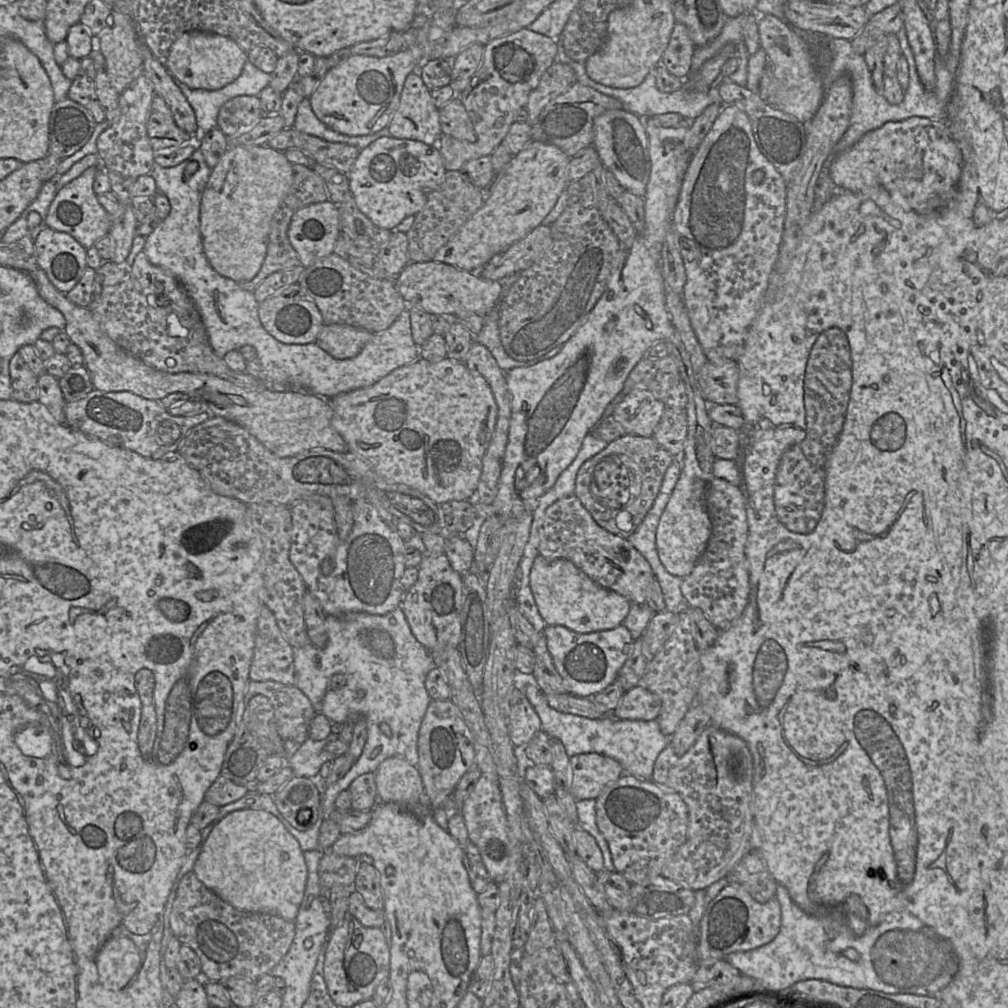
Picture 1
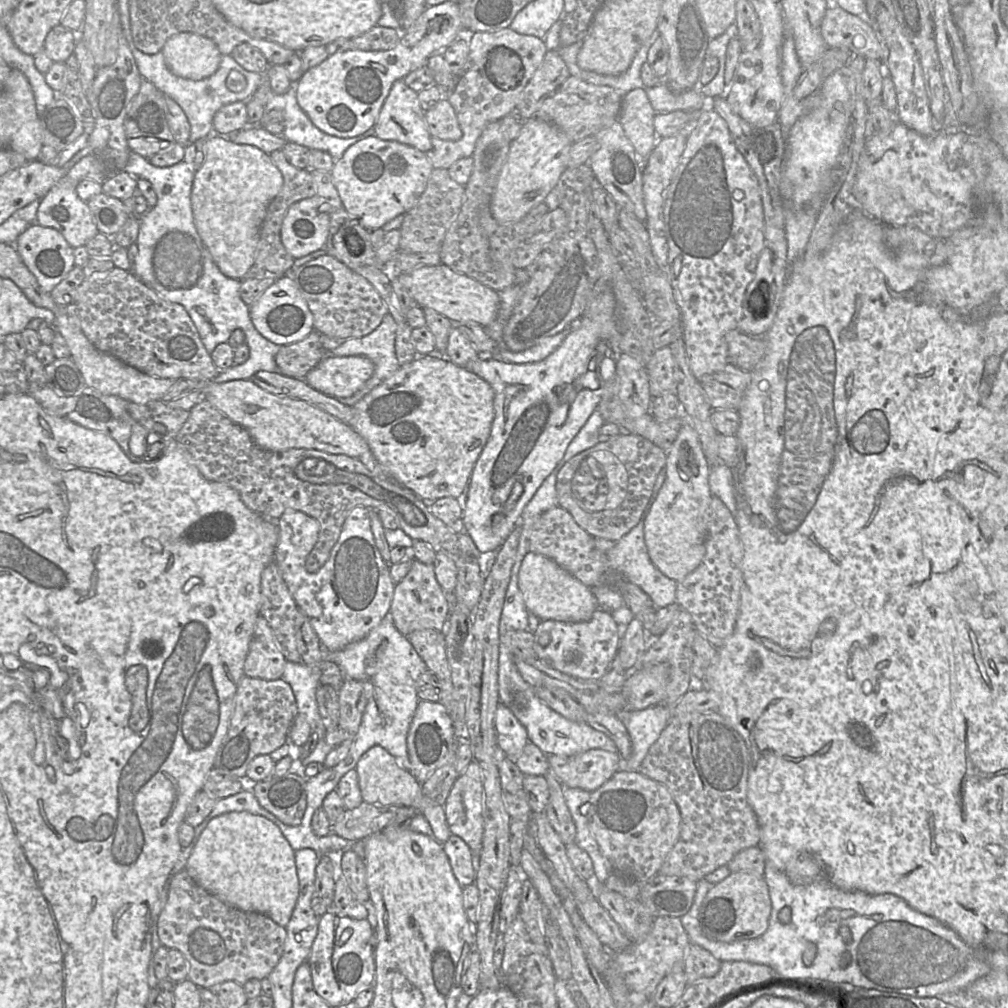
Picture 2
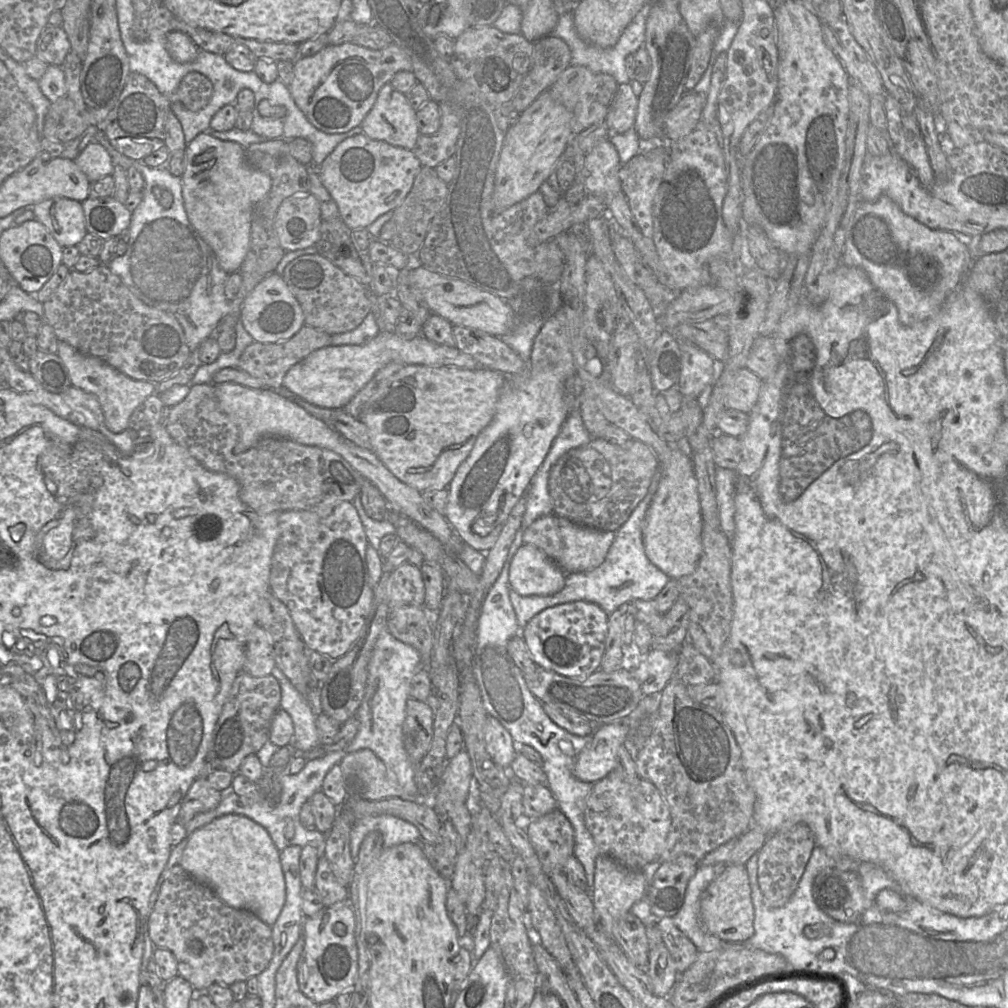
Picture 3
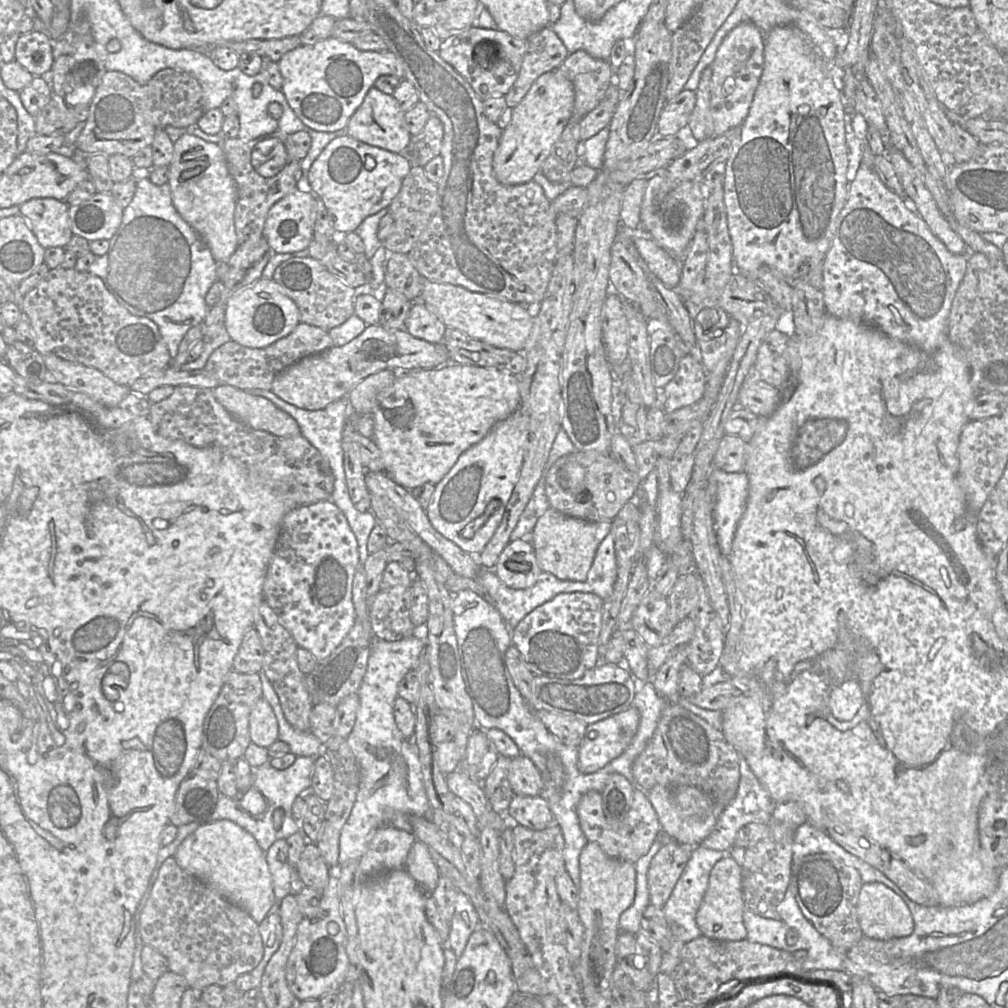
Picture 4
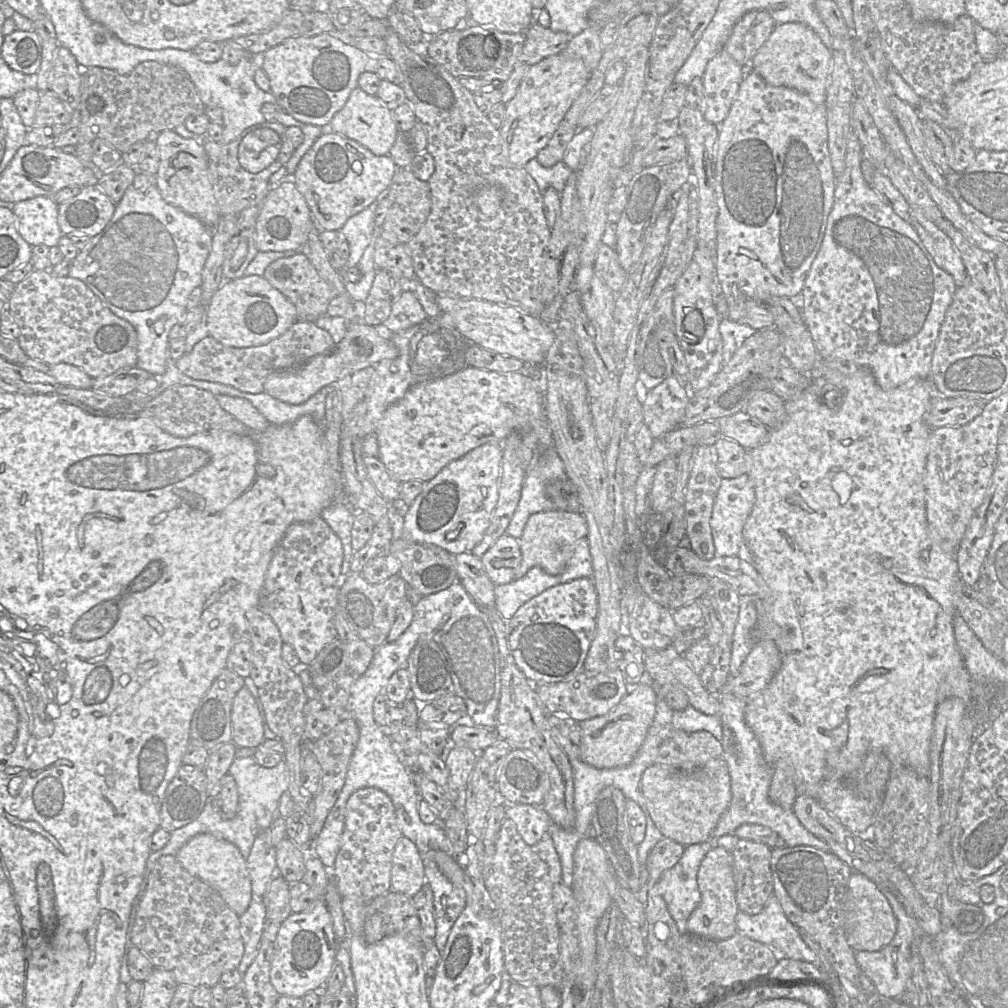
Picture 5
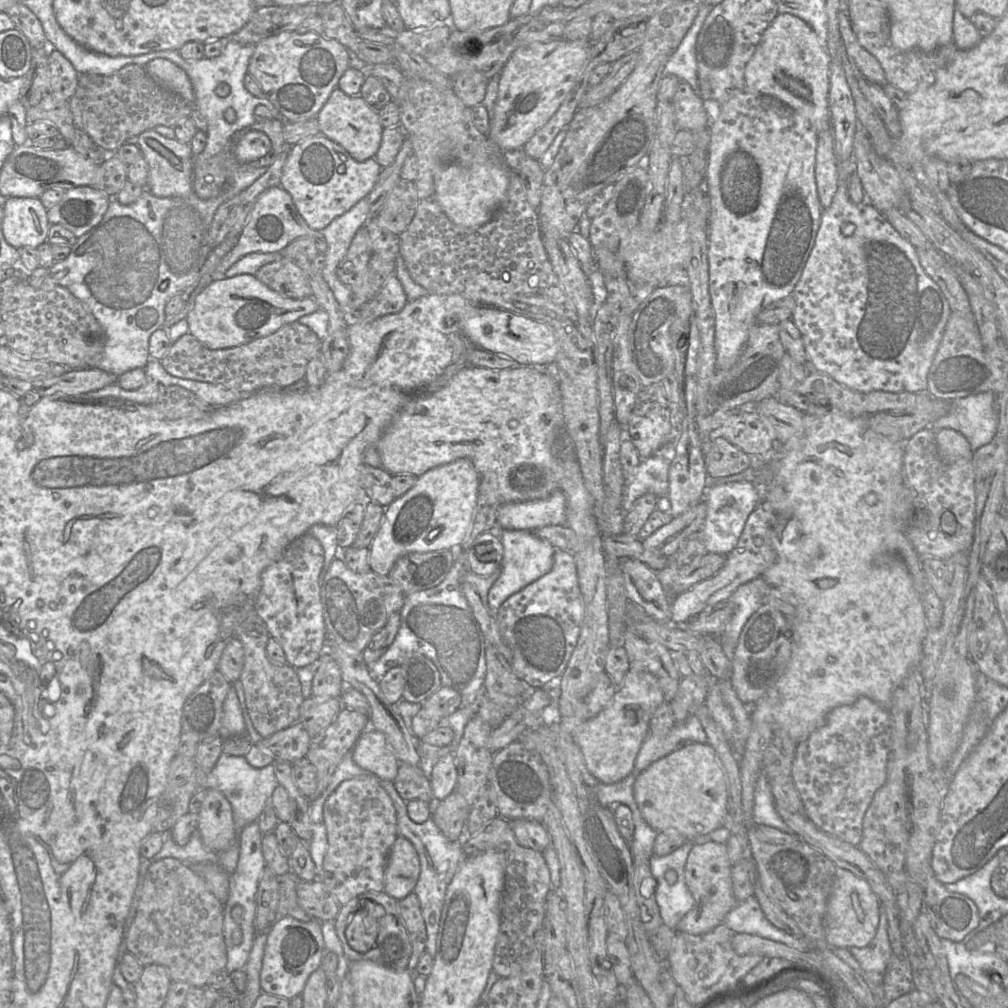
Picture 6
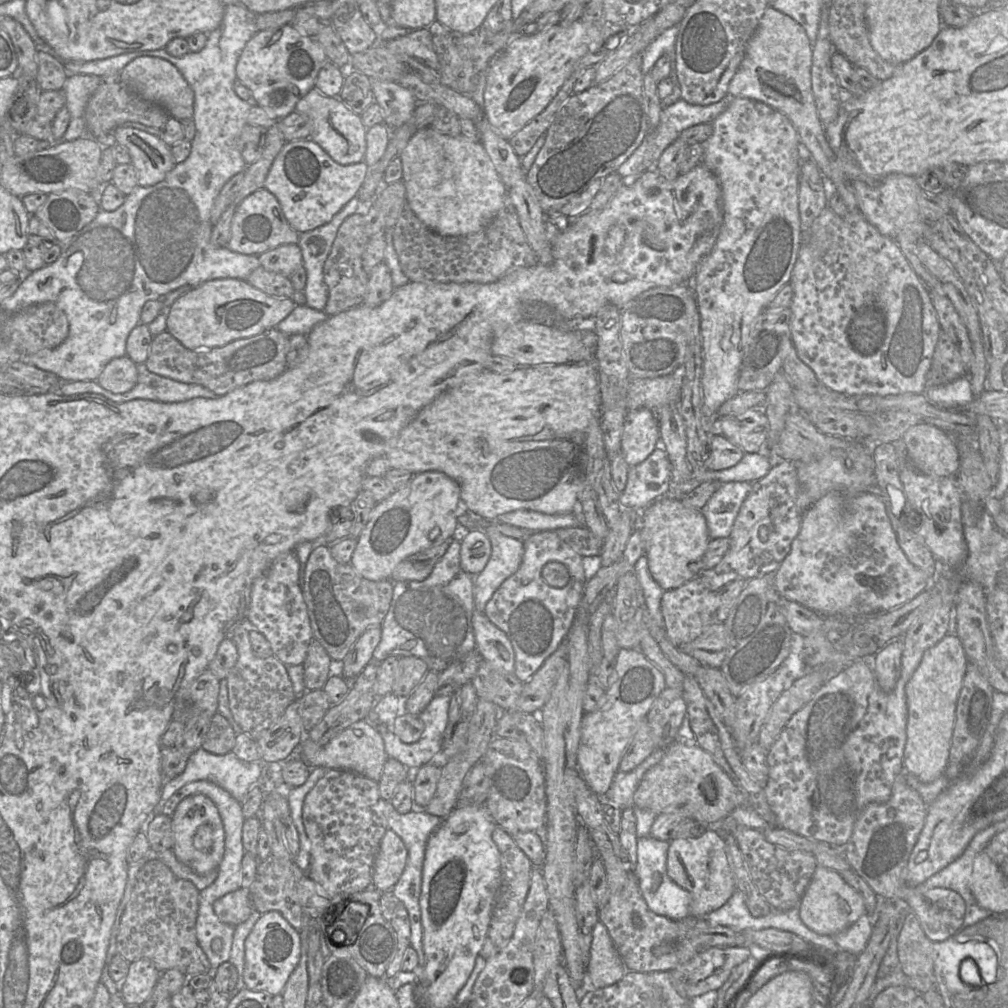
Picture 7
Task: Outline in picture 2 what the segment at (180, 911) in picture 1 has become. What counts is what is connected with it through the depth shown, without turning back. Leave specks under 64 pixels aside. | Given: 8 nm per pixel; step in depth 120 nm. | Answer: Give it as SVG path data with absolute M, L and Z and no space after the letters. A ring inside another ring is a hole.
M185 870L173 875L170 880L167 899L157 919L156 933L164 947L182 953L189 966L186 979L199 988L212 988L225 981L243 985L251 979L266 978L283 953L287 935L285 927L278 925L267 915L242 911L223 903L199 886Z

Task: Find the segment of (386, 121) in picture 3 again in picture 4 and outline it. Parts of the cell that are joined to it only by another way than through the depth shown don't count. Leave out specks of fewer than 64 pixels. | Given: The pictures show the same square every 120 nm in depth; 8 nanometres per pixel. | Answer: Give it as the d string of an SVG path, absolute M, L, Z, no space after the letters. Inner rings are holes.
M375 87L369 89L362 104L350 117L346 132L358 141L393 153L406 149L412 137L405 121L405 112L399 102L392 95L384 94Z

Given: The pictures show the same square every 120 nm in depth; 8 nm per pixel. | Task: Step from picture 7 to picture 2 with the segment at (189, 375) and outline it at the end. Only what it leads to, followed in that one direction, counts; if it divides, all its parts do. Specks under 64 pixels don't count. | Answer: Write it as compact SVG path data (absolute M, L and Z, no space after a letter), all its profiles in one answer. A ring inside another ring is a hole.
M313 330L299 342L280 346L275 357L278 372L294 379L304 379L326 354L331 354L323 348L320 337L321 334Z

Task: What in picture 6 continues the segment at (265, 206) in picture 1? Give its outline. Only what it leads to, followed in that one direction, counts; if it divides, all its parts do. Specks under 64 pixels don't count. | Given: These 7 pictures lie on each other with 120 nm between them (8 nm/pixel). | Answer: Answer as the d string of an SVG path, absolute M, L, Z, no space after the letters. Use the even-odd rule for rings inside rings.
M154 130L141 133L135 140L148 164L146 189L157 197L186 197L193 193L193 155L190 144L166 138Z

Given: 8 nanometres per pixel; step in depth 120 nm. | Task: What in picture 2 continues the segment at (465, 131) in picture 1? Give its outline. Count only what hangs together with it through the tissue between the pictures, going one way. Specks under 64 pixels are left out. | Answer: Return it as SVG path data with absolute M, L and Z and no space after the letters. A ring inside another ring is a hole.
M441 99L432 109L425 111L424 117L431 137L448 141L461 139L462 130L447 99Z

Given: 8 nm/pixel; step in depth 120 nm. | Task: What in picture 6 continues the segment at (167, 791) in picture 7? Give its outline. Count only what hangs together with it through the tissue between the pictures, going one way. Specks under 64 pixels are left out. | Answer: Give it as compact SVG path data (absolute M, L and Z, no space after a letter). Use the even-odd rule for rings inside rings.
M222 754L211 772L202 780L198 774L198 787L220 791L232 806L237 832L250 823L256 822L263 810L270 806L270 798L277 782L274 764L262 768L251 766L244 756Z

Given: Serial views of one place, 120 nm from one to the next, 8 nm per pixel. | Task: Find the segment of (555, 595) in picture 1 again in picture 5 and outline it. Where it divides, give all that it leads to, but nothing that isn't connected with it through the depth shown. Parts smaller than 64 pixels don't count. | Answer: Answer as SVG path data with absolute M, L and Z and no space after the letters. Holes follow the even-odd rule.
M504 534L480 557L484 569L495 585L514 581L514 571L521 563L517 538Z

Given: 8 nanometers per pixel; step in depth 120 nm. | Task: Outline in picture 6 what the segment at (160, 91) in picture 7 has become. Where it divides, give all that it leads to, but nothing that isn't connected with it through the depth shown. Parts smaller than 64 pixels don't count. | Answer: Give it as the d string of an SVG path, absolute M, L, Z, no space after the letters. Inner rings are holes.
M154 59L144 65L147 74L158 83L195 105L193 85L186 72L167 59Z

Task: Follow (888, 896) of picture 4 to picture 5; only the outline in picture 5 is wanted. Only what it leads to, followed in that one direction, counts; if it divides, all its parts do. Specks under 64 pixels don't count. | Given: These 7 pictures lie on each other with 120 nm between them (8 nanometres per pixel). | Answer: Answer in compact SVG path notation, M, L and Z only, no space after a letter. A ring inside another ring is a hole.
M853 872L843 902L843 929L851 948L878 951L887 946L897 931L897 919L882 890L865 875Z

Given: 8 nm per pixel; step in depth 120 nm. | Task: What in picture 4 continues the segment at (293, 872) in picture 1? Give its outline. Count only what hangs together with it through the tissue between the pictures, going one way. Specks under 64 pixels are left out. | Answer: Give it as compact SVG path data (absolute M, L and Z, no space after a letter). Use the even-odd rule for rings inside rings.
M230 820L202 824L182 842L174 857L185 872L205 882L227 901L242 908L258 924L276 903L266 853L253 835Z

